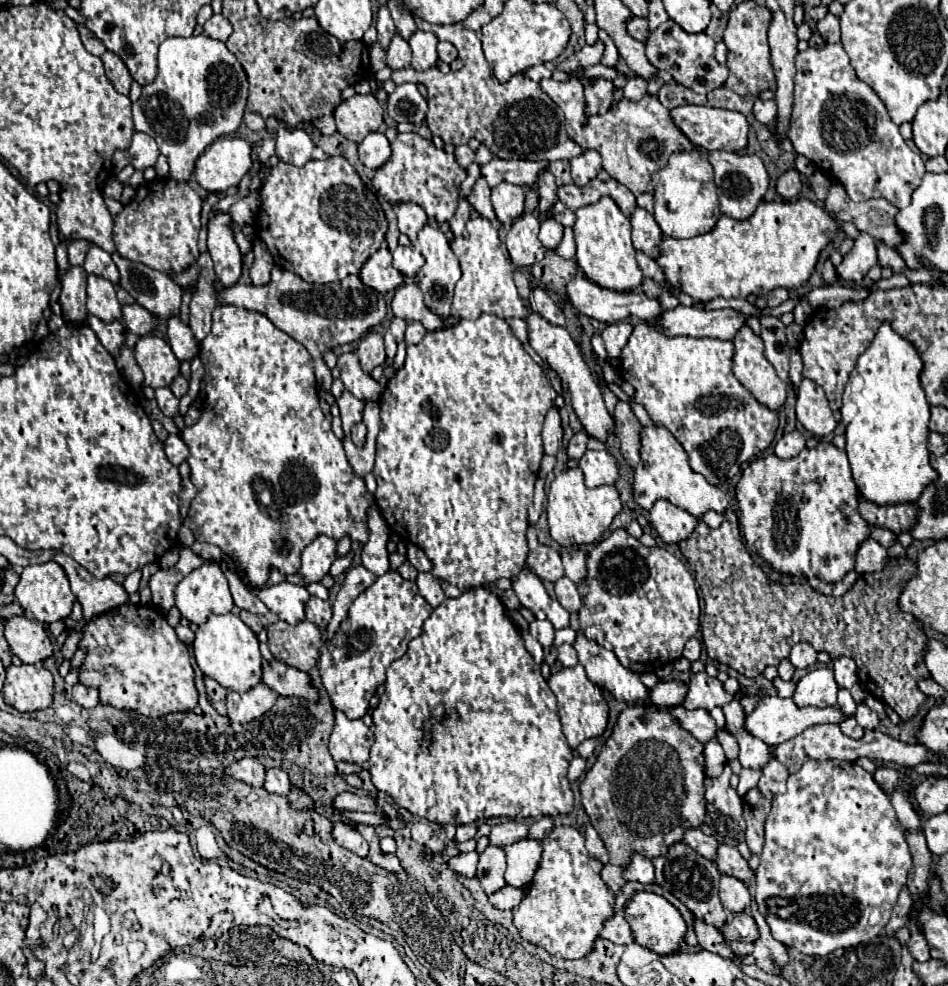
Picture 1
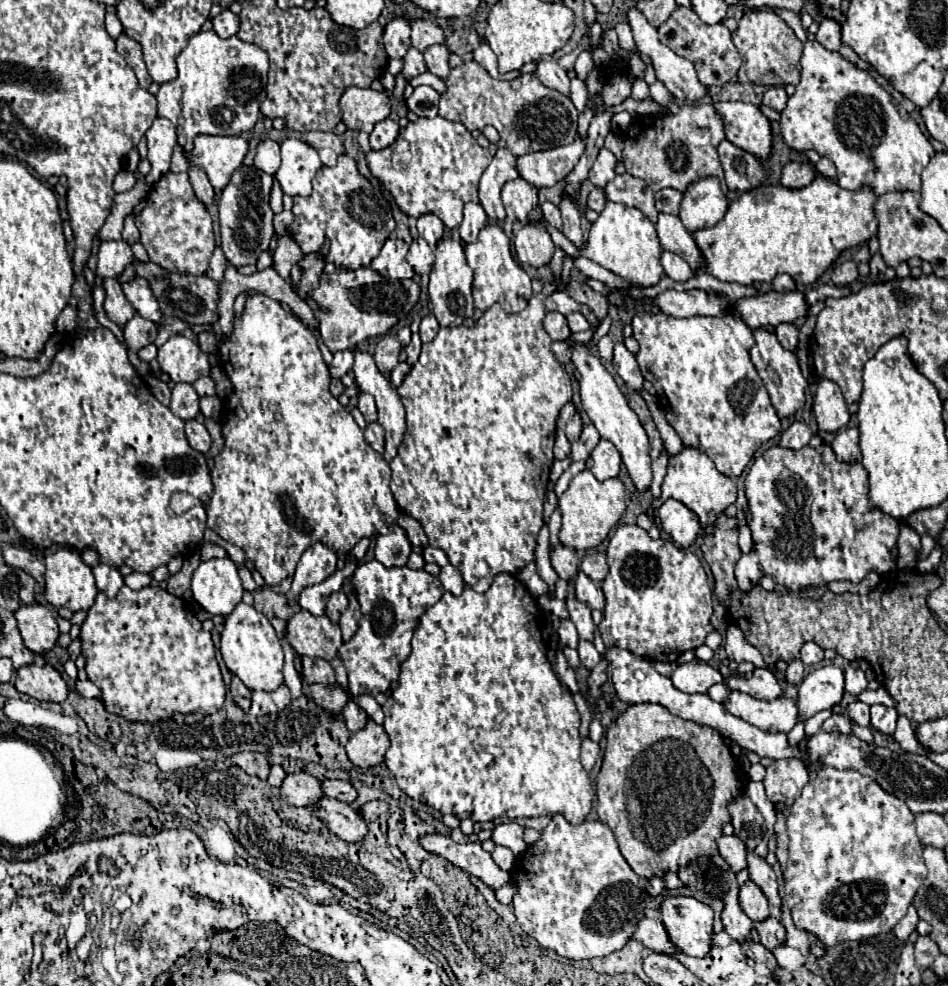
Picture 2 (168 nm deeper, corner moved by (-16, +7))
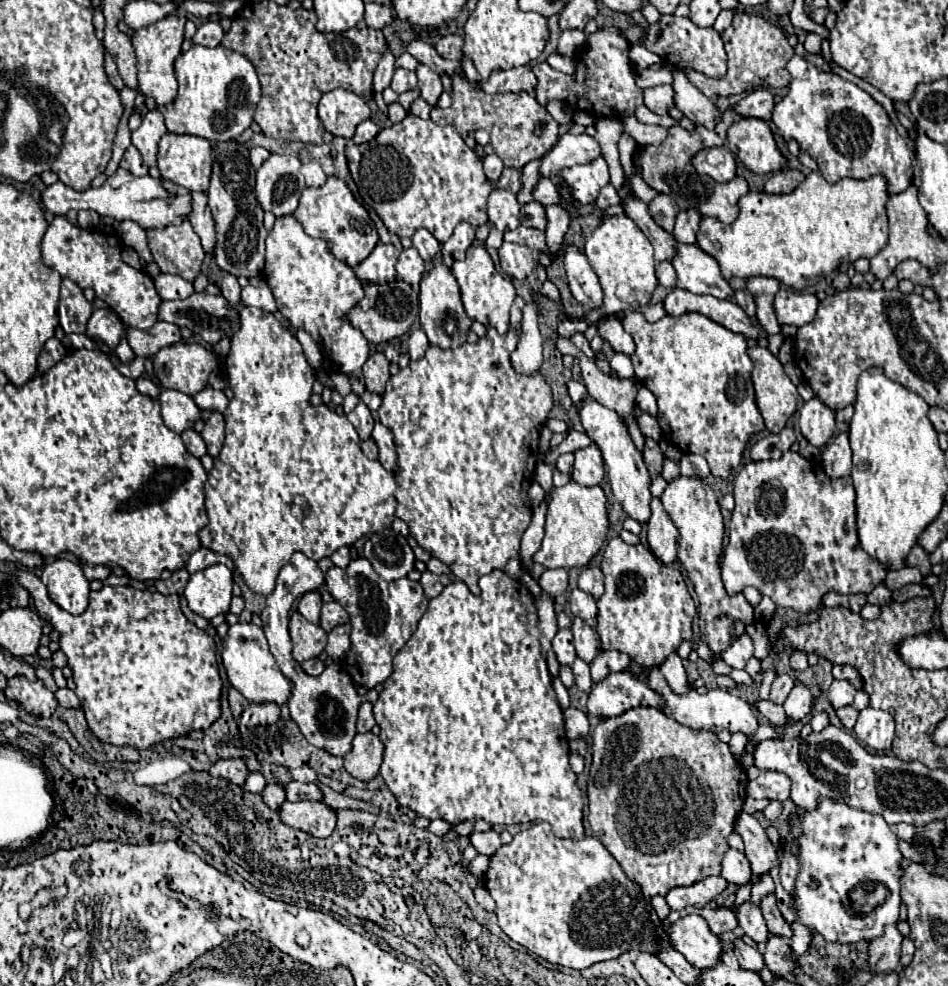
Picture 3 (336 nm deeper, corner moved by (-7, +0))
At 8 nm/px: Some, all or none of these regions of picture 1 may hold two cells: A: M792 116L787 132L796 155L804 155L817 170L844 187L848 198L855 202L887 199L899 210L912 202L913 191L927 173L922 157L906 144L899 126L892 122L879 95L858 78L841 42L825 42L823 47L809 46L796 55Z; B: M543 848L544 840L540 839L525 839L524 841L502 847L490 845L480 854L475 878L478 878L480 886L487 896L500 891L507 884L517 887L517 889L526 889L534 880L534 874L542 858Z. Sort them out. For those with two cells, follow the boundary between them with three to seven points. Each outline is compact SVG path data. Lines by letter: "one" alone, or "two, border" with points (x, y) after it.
A: one
B: two, border (501, 847), (506, 861), (504, 877), (507, 883)

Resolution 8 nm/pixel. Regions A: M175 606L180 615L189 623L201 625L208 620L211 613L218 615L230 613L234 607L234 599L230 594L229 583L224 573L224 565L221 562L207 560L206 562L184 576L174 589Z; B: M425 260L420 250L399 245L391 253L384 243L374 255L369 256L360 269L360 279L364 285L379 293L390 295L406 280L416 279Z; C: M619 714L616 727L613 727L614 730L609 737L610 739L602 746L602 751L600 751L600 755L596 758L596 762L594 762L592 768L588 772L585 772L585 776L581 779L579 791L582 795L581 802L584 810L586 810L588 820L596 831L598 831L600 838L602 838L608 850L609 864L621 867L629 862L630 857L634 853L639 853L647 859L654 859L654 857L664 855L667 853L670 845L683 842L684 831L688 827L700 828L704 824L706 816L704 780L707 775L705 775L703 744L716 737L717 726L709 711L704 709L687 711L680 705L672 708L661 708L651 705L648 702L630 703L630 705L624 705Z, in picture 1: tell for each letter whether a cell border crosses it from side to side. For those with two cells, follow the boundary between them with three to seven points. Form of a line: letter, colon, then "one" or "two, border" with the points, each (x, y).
A: one
B: two, border (393, 253), (392, 265), (407, 279)
C: two, border (669, 708), (677, 721), (702, 744)

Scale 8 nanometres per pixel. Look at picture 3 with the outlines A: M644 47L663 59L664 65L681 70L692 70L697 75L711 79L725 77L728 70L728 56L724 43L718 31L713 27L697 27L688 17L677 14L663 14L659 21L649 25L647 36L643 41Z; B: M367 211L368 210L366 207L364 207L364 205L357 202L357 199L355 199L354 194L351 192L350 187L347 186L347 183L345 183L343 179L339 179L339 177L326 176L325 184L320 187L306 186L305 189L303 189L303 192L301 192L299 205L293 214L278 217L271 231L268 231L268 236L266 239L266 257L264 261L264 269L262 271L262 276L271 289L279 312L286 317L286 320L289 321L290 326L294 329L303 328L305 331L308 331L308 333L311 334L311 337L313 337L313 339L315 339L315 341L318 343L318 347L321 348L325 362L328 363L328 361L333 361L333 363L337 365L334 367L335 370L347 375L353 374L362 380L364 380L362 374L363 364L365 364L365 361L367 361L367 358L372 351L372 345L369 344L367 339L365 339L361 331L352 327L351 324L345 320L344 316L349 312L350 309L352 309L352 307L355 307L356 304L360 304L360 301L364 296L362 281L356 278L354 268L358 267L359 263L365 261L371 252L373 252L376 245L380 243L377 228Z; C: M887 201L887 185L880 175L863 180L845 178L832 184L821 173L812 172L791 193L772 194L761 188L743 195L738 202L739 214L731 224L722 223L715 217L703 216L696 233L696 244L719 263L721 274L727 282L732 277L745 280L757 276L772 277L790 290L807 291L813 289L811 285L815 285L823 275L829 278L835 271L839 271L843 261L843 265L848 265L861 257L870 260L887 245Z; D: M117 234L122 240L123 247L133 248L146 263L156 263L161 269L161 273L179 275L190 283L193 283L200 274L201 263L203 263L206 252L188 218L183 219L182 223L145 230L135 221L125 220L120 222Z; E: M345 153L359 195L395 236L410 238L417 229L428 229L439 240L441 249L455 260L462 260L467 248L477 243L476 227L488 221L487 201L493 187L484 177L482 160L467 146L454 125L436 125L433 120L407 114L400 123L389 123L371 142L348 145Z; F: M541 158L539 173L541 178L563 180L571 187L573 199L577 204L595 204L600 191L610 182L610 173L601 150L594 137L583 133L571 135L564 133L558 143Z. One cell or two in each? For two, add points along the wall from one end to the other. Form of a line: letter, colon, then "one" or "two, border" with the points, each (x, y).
A: one
B: two, border (293, 214), (310, 236), (322, 238), (336, 258), (353, 268)
C: one
D: two, border (144, 230), (147, 248), (153, 261)
E: two, border (475, 227), (470, 222), (461, 220), (441, 244)
F: two, border (601, 156), (597, 156), (589, 162), (568, 166), (560, 173), (559, 178)

